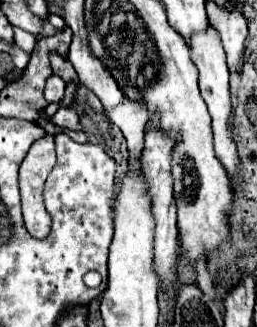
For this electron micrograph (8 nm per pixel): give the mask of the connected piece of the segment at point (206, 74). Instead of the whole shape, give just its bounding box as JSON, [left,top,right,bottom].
[190,25,240,181]

